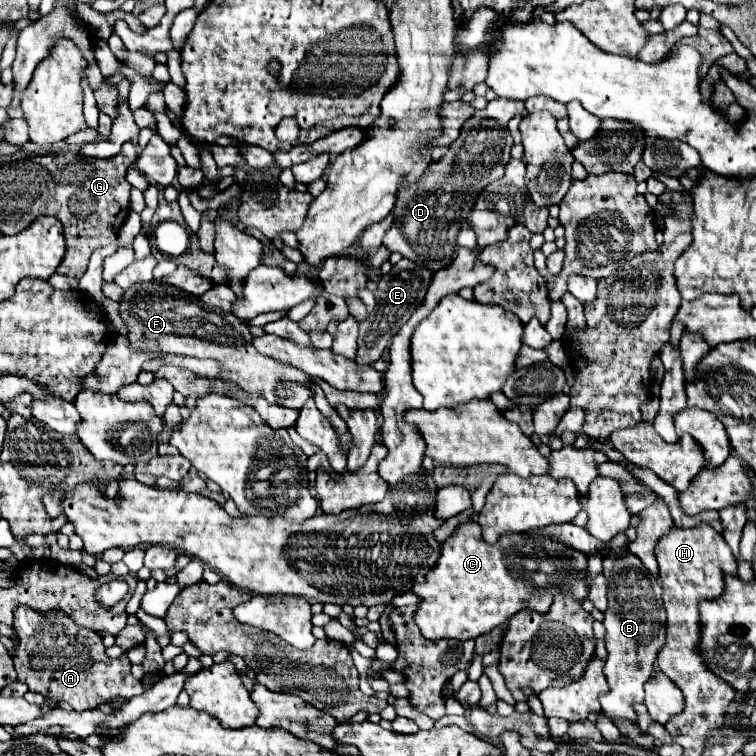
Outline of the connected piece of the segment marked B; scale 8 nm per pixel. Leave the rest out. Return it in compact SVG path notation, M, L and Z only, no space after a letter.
M613 549L613 553L603 559L603 575L609 585L609 607L603 619L607 629L605 645L609 651L605 661L609 691L599 695L599 703L605 717L637 723L633 705L643 703L643 685L653 675L657 653L665 645L665 607L661 599L661 585L649 577L649 571L627 549Z

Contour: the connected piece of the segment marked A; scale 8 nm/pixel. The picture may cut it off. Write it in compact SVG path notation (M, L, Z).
M19 605L15 607L15 621L13 627L21 639L19 651L15 653L15 665L17 665L17 679L21 683L25 683L29 687L29 691L41 693L47 701L65 701L69 703L75 711L85 711L85 709L93 709L101 703L109 703L117 697L135 697L143 693L143 685L141 681L131 677L131 663L127 659L127 655L119 657L119 659L111 659L105 653L105 645L103 639L97 631L87 629L77 625L69 615L65 615L65 611L55 609L55 611L33 611L31 607Z

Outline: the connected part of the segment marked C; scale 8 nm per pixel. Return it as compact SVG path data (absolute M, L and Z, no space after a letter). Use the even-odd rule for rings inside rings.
M475 521L461 523L443 541L441 555L435 567L427 571L425 581L413 583L411 593L419 597L413 619L421 635L431 641L475 639L503 625L519 609L549 611L553 595L561 587L563 591L575 591L577 599L583 601L589 589L585 561L585 553L525 533L505 533L495 545L489 545L483 541ZM539 579L547 579L547 583Z

